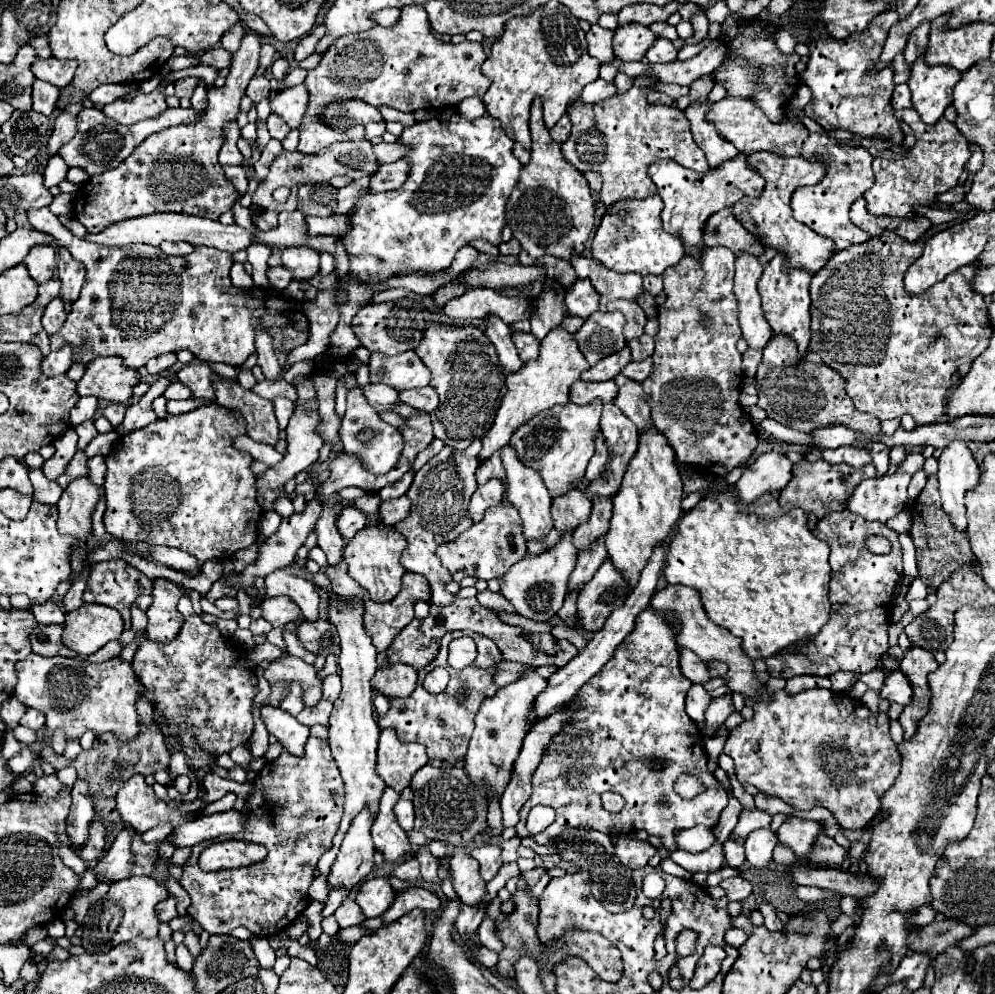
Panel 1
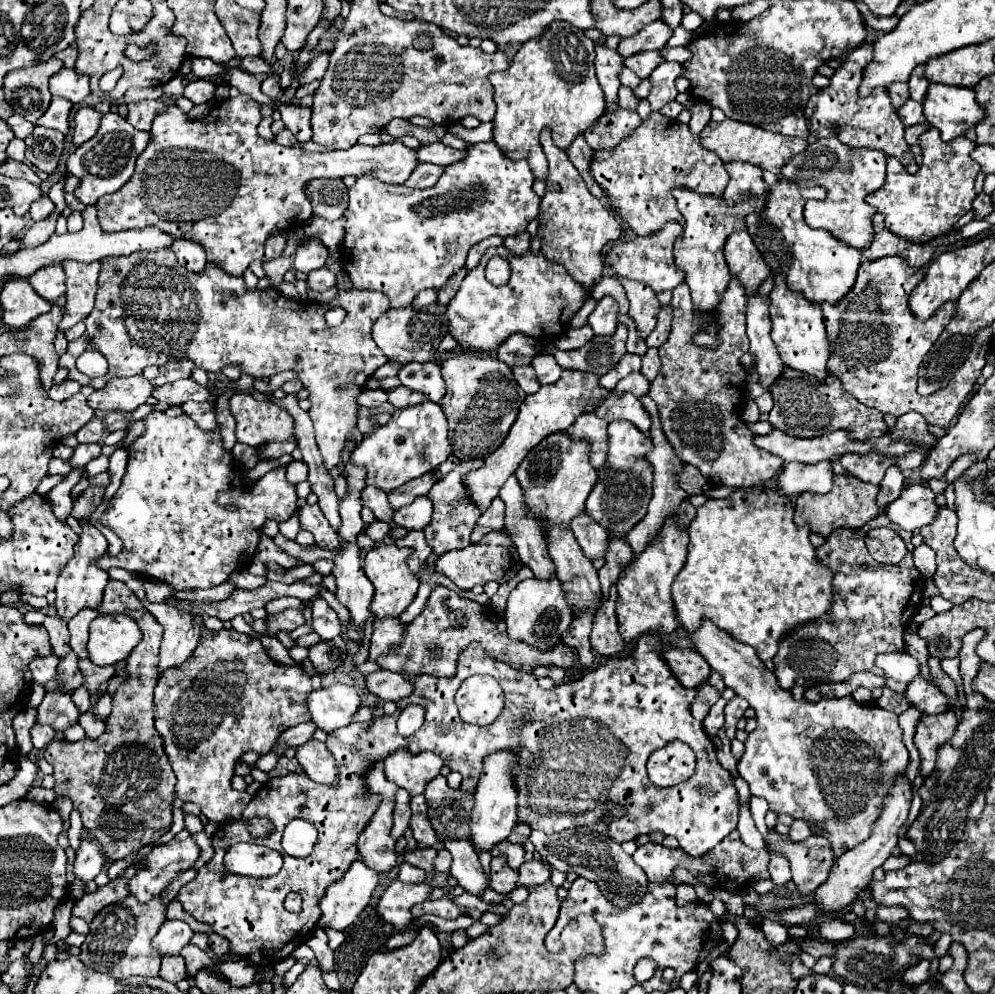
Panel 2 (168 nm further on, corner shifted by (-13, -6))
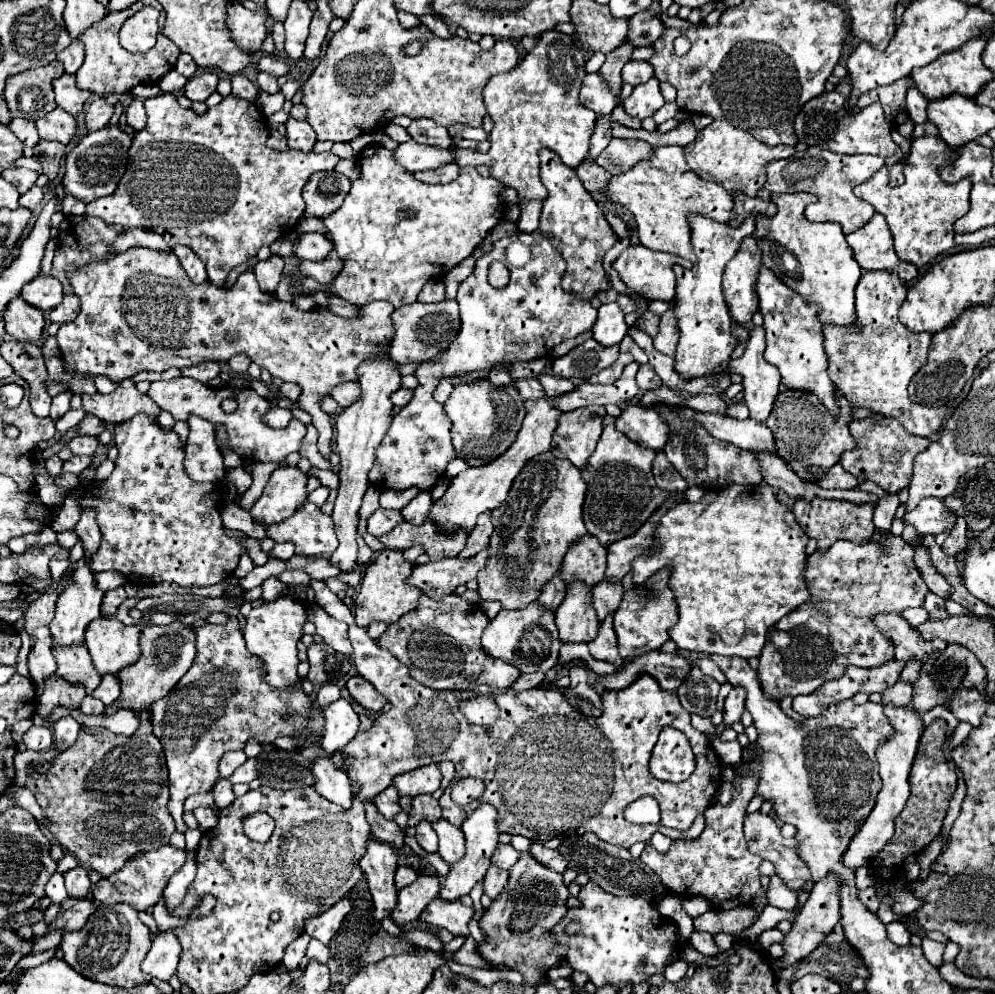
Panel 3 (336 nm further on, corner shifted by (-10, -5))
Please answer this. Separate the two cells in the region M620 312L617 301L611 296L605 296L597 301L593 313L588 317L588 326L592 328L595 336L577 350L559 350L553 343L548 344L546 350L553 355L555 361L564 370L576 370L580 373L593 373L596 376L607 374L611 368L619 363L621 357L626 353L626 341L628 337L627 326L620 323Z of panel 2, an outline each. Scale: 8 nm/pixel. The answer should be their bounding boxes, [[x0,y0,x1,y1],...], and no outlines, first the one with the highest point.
[[588,296,620,336],[546,323,627,376]]

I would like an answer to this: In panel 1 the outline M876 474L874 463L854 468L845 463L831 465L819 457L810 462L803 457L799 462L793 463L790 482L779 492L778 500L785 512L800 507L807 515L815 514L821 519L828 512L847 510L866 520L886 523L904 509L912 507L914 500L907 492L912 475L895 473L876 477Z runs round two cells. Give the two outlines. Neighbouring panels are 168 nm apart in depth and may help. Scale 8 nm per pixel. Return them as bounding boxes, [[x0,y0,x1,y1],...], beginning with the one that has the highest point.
[[778,457,876,519],[845,473,914,523]]

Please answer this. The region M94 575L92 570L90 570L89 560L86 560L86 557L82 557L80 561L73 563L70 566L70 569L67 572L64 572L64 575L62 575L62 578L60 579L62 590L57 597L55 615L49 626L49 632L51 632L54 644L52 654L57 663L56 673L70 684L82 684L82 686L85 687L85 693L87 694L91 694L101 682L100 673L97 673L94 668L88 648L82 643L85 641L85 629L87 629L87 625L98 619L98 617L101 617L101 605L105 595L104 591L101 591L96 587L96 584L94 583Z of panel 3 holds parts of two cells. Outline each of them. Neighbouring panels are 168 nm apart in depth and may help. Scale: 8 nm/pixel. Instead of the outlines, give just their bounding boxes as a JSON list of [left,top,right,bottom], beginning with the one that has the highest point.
[[49,557,105,645],[53,644,101,694]]

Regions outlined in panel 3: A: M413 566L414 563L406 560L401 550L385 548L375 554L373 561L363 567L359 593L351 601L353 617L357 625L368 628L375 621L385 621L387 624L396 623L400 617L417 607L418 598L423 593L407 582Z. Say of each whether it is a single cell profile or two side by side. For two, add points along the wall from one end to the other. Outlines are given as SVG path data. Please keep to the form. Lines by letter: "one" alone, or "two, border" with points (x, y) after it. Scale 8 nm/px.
A: one

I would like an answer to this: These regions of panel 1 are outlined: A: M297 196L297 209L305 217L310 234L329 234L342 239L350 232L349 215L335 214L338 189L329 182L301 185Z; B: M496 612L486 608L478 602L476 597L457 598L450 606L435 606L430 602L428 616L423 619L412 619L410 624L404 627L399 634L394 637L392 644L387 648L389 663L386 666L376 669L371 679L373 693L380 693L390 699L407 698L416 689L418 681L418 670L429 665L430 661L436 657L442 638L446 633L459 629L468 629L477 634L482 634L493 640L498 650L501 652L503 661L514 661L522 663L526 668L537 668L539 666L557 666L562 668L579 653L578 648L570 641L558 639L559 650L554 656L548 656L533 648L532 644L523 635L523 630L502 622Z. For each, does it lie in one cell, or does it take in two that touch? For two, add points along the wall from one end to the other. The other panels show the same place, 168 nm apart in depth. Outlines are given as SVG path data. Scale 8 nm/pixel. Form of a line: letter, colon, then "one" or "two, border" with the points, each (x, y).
A: two, border (335, 214), (326, 217), (312, 215), (305, 217)
B: two, border (389, 663), (400, 661), (408, 663), (417, 670)

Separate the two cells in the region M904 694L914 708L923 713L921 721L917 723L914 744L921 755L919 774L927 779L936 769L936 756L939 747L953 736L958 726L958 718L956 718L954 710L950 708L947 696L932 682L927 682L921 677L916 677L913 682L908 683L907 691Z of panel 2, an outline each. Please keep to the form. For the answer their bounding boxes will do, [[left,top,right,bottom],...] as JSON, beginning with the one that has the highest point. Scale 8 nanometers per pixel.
[[904,677,951,715],[914,709,958,779]]

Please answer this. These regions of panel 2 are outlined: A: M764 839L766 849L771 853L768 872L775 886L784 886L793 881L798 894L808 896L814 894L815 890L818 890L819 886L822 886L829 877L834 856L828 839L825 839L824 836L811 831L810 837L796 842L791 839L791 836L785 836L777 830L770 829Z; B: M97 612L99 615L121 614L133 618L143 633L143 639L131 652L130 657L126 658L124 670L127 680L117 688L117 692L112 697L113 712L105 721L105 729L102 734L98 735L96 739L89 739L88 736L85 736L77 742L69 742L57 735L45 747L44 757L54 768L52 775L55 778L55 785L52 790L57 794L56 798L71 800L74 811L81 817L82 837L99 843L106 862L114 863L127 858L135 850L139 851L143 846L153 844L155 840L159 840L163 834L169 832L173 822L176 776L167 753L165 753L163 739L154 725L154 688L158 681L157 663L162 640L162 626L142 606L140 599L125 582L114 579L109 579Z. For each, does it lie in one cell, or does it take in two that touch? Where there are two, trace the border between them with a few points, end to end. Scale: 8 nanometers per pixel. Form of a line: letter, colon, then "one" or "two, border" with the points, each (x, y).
A: two, border (771, 854), (777, 853), (787, 860), (792, 880)
B: one

